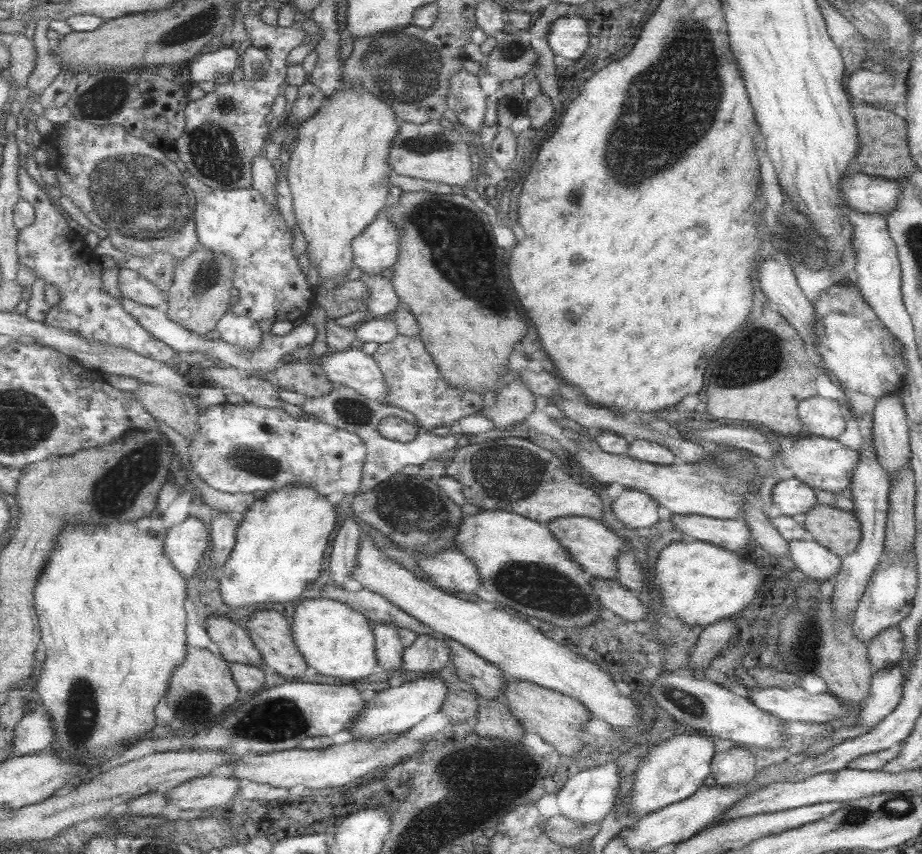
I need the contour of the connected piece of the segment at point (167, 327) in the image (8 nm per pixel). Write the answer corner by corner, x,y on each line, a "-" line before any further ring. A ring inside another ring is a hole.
121,294
121,300
123,300
123,306
127,308
127,312
129,312
131,316
135,316
141,326
145,326
157,340
167,342
167,344
169,344
173,350
177,350
179,354
189,354
189,352
205,354
205,356
207,356
207,362
211,362
211,364
221,364
221,366
227,366
227,368
245,370
247,376
267,378
267,374
277,372
277,368
281,366
283,356
293,354
293,352
299,350
299,348
311,348
313,342
317,340
317,330
315,330
315,326
311,326
311,324
305,322
305,324
301,324
299,328
295,328
291,334
285,334
285,336
275,336
273,332
265,334
261,346
251,352
251,350
239,348
239,346
235,346
235,344
229,344
229,342
225,342
225,340
221,340
221,338
219,338
219,340
207,340
207,338
203,338
203,336
199,336
199,334
187,330
183,324
171,320
169,314
167,314
167,310
137,304
137,302
133,302
131,298
125,298
123,294

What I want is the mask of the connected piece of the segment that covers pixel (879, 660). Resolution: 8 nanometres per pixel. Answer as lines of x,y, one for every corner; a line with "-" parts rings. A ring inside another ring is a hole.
893,626
889,630
881,630
875,638
867,644
867,658
871,662
873,672
879,672
883,668
891,668
903,658
903,634
899,626

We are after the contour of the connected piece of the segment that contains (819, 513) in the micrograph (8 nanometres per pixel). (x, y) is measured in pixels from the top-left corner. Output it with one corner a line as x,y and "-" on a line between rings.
815,504
799,520
807,530
809,540
831,550
839,558
855,552
861,540
861,526
857,518
835,506

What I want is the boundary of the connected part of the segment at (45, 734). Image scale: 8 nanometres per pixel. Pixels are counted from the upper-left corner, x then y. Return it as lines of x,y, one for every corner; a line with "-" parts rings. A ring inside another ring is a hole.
47,710
29,712
15,728
15,758
47,752
57,742
57,728

